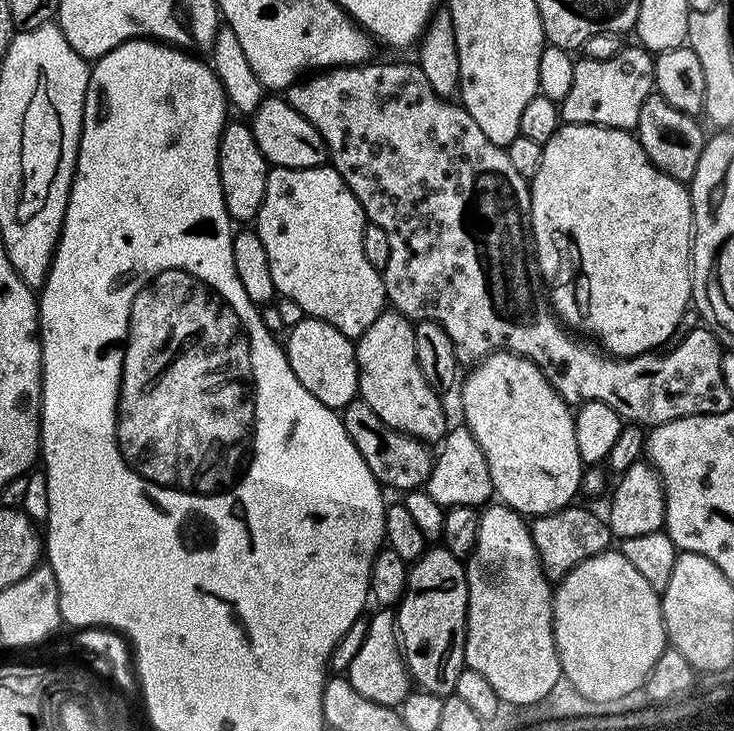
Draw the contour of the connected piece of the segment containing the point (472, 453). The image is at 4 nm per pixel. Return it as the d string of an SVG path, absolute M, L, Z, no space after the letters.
M466 426L449 427L444 433L444 439L439 445L440 453L435 453L432 469L428 475L426 491L434 502L441 504L445 510L458 506L470 506L479 509L487 505L493 499L492 479L490 478L490 466L478 446L478 442L472 436L472 432Z

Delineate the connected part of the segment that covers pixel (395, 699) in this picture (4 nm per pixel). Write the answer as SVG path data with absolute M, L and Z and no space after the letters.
M376 610L376 613L371 613L365 641L348 666L346 679L354 686L354 690L358 690L358 694L362 694L362 698L370 698L370 702L391 708L404 703L410 691L410 677L396 631L396 617L391 611Z

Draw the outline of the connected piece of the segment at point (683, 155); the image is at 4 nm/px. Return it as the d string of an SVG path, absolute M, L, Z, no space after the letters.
M657 91L651 92L642 102L642 111L638 114L638 122L634 135L640 141L642 150L646 150L646 158L658 170L670 174L670 178L681 182L691 182L694 170L698 170L698 158L702 158L702 150L706 143L706 132L700 129L701 121L695 116L670 106L666 98Z

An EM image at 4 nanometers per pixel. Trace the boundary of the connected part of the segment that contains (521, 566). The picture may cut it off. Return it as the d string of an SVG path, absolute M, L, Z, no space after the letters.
M503 502L489 503L480 512L478 538L472 555L467 557L466 571L468 626L464 638L465 665L478 670L478 674L494 686L504 704L529 704L538 702L538 698L546 698L546 694L550 694L551 688L562 678L556 639L552 633L554 588L540 569L540 559L536 556L536 547L525 517Z

